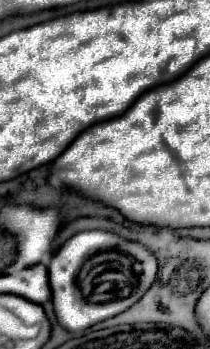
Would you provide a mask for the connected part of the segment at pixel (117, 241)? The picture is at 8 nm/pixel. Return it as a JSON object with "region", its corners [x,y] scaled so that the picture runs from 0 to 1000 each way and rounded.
{"region":[[[505,659],[352,670],[286,705],[229,762],[276,928],[333,951],[371,951],[610,888],[724,819],[743,762],[743,739],[676,699],[610,693],[562,670]]]}

